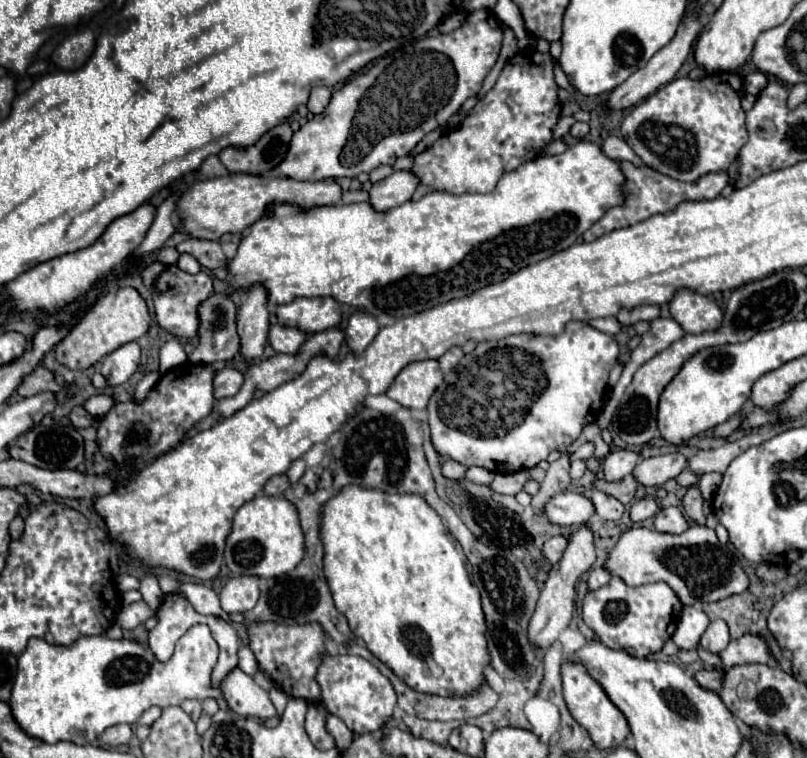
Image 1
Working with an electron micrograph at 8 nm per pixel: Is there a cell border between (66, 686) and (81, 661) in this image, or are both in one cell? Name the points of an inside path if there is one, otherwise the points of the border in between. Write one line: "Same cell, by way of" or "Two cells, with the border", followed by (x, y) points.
Same cell, by way of (80, 675)

